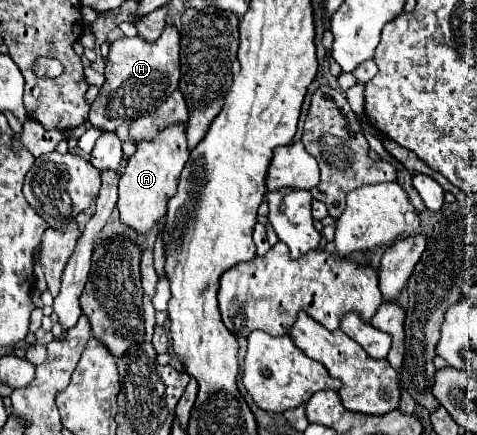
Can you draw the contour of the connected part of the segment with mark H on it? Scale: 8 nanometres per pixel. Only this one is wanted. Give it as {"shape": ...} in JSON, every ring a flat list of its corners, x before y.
{"shape":[[165,25,161,37,155,39,155,41,145,41,139,35,131,37,131,39,123,37,123,39,115,41,111,45,109,59,105,63,105,77,107,77,107,81,101,87,95,101,91,103,91,111,89,111,89,123,93,127,103,129,103,131,115,131,121,123,135,121,137,117,143,117,143,115,155,111,177,89,177,83,179,83,179,77,181,77,181,73,179,73,179,31,177,31,177,27,175,25]]}

